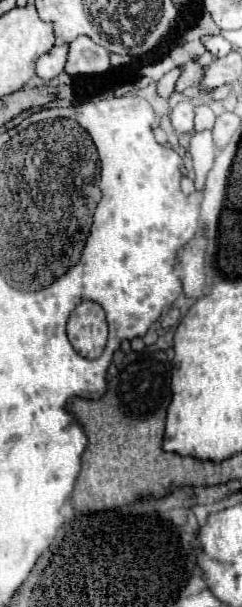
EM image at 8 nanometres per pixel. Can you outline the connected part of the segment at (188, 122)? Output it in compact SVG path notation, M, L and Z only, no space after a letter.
M180 101L172 109L172 113L170 113L170 121L172 121L172 127L174 127L174 131L178 135L194 131L194 111L192 111L192 105L188 101Z

